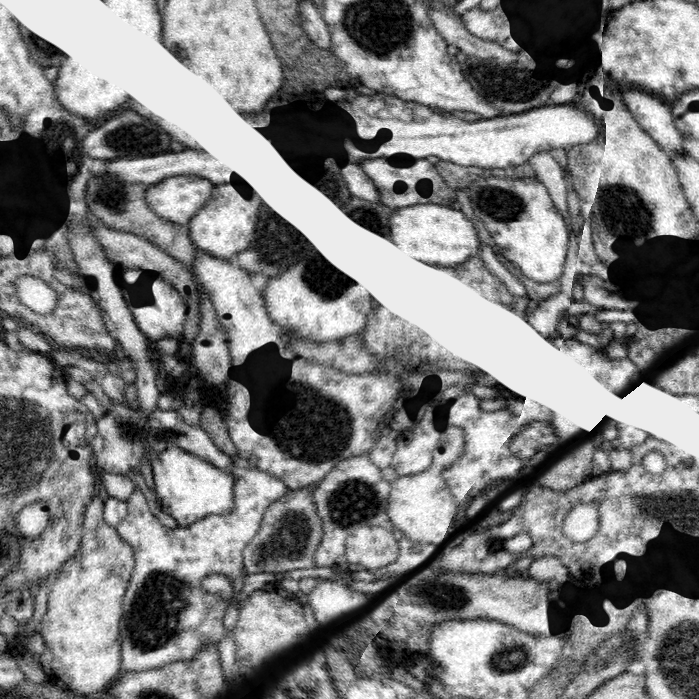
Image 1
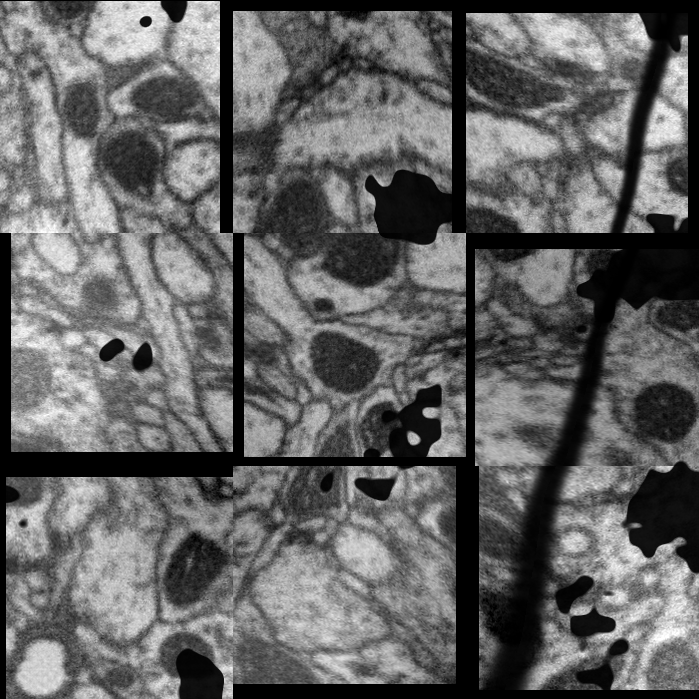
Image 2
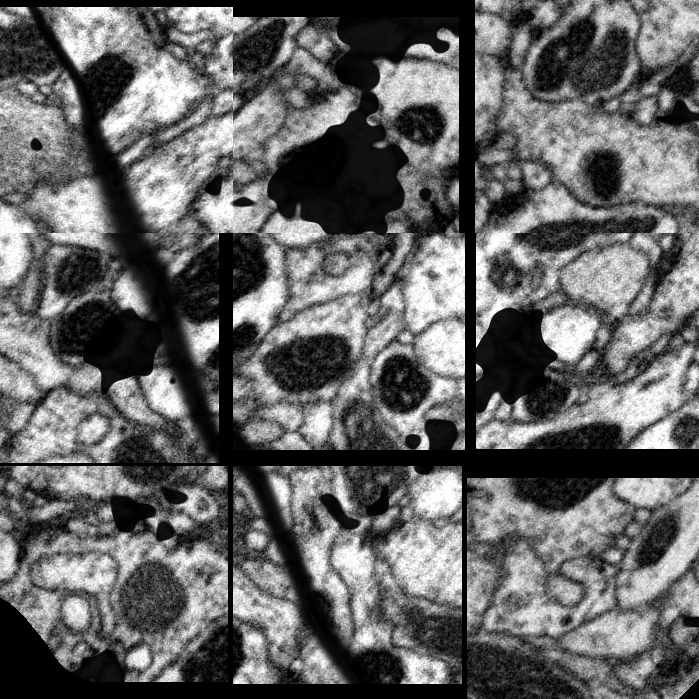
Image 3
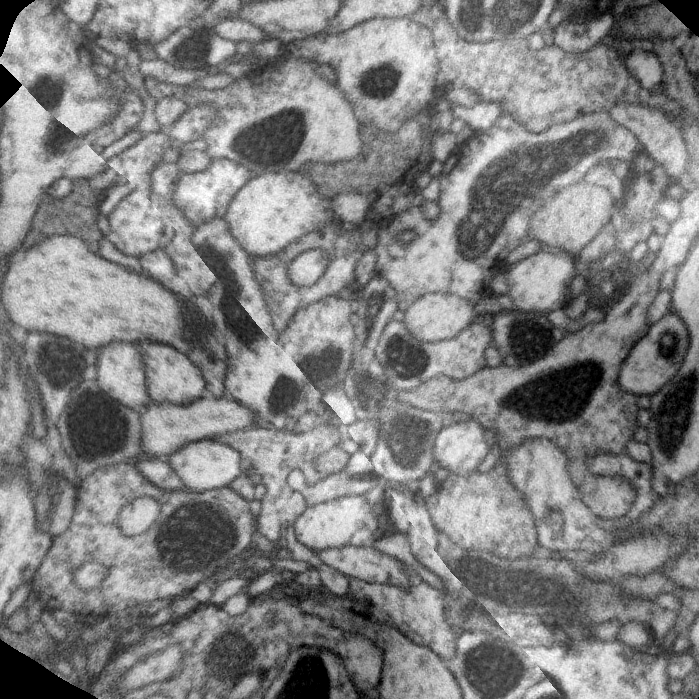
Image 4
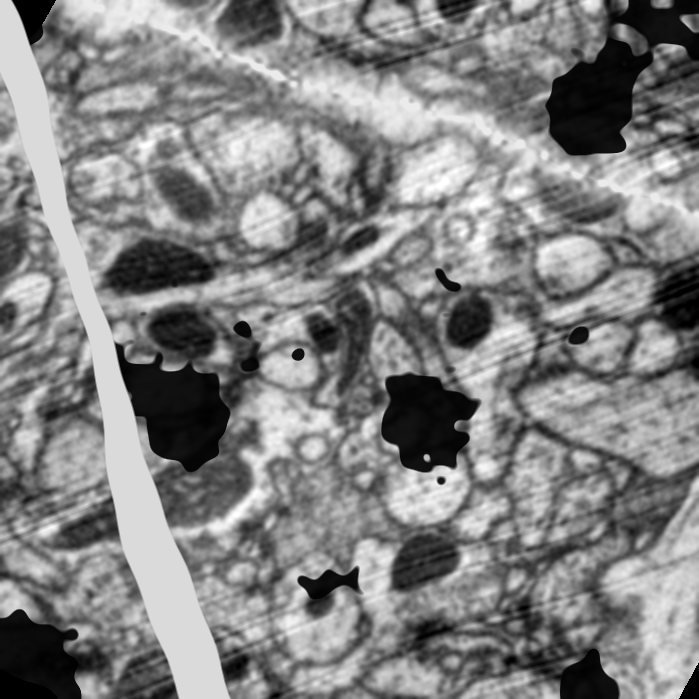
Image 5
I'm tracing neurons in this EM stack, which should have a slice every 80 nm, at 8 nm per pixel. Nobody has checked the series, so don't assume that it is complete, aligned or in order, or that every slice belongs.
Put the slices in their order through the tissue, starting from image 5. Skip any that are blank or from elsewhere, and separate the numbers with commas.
5, 4, 3, 2, 1

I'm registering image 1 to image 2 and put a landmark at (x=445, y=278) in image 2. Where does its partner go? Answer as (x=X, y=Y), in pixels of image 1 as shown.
(x=435, y=250)

